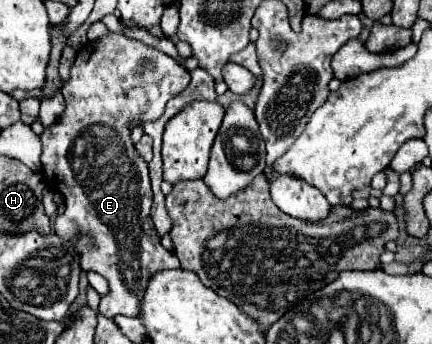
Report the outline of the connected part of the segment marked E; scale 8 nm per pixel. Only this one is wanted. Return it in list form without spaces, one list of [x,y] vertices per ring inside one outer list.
[[[111,32],[95,42],[89,42],[85,44],[79,52],[77,52],[77,58],[75,58],[75,64],[71,68],[71,78],[69,82],[61,88],[63,96],[65,96],[65,112],[51,124],[43,130],[43,134],[39,136],[41,138],[41,144],[43,144],[43,154],[41,154],[41,164],[43,164],[43,176],[47,180],[47,186],[53,188],[57,186],[57,190],[63,194],[65,198],[65,212],[57,216],[55,220],[55,232],[63,238],[63,240],[69,240],[77,252],[79,252],[79,264],[83,270],[93,270],[93,272],[99,272],[107,282],[109,282],[109,292],[105,296],[101,296],[101,302],[99,302],[99,312],[103,312],[103,316],[107,318],[113,318],[117,314],[125,314],[125,316],[137,316],[137,306],[141,302],[141,294],[145,292],[145,282],[157,272],[157,270],[165,270],[165,268],[179,268],[179,262],[173,254],[169,254],[163,246],[161,246],[161,238],[153,226],[153,218],[151,218],[151,184],[149,184],[149,172],[147,172],[147,162],[137,154],[131,138],[129,138],[129,132],[133,126],[139,124],[139,120],[155,120],[163,114],[165,110],[165,104],[169,98],[173,98],[175,94],[179,94],[181,90],[185,90],[185,86],[189,84],[189,72],[177,64],[171,56],[151,48],[151,46],[145,46],[143,42],[139,40],[131,40],[131,38],[125,38],[123,34],[117,34],[117,32]]]

